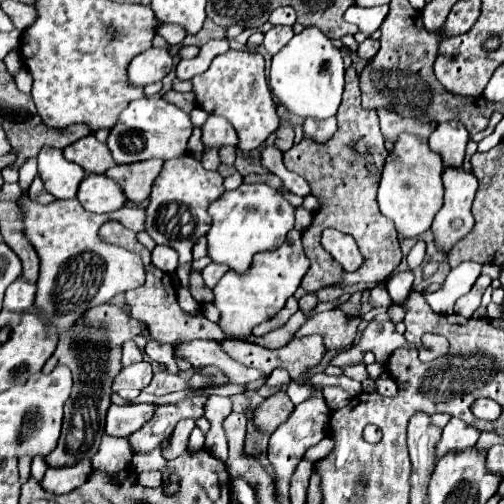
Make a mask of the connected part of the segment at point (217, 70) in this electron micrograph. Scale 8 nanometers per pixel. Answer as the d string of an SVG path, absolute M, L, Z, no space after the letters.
M228 50L216 56L210 68L192 80L192 92L196 96L196 104L208 114L226 118L234 130L238 132L238 148L254 150L258 148L272 132L278 128L276 104L270 96L266 74L264 74L264 58L256 52L248 50Z

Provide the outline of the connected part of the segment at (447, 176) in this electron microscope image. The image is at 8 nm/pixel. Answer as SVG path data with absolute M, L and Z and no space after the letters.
M446 168L442 174L442 182L444 206L436 214L432 234L436 248L444 256L448 256L452 246L462 240L476 224L470 208L478 190L478 180L472 172L464 172L462 168Z

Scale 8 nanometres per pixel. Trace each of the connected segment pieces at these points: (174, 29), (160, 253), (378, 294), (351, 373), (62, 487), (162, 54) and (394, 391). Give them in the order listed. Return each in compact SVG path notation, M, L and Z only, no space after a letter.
M158 24L158 26L154 28L154 32L156 32L158 36L162 36L162 38L164 38L168 44L172 44L172 46L180 44L180 42L184 40L184 36L186 36L184 28L180 28L180 26L176 26L176 24Z
M156 246L152 250L152 264L166 274L174 274L174 270L178 266L178 254L176 254L176 250L172 250L168 246Z
M375 287L370 290L370 302L373 306L378 303L378 307L381 306L390 306L392 304L392 300L386 287Z
M363 362L344 368L344 375L361 383L369 377L366 364Z
M84 458L78 464L72 464L66 468L64 466L48 468L46 476L42 478L42 486L54 494L66 494L68 490L74 490L76 486L82 486L90 474L92 474L92 462Z
M152 48L136 56L128 66L128 82L132 86L148 86L160 82L172 70L172 56L168 50Z
M392 378L378 380L378 382L376 382L376 386L378 386L378 392L380 392L382 396L390 396L390 398L398 396L398 384L396 384Z

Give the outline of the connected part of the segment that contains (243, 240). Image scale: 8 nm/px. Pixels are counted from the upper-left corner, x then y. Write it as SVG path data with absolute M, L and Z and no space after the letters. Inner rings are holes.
M240 184L236 190L226 190L208 206L212 228L208 238L208 256L216 264L226 264L230 270L246 272L252 256L282 246L286 234L294 228L294 206L284 196L266 184Z

